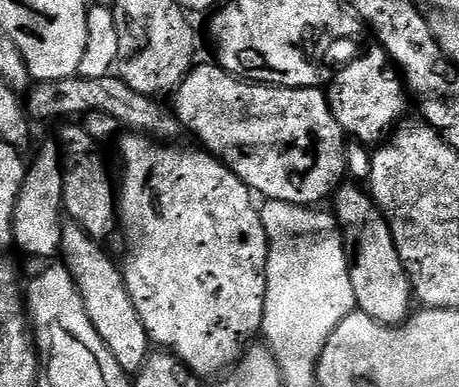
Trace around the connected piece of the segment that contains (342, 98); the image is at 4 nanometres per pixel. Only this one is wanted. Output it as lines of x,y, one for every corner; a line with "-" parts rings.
371,45
357,59
352,59
326,87
330,113
344,131
345,136
365,145
376,145
405,118
404,110
410,107
406,84
386,49

